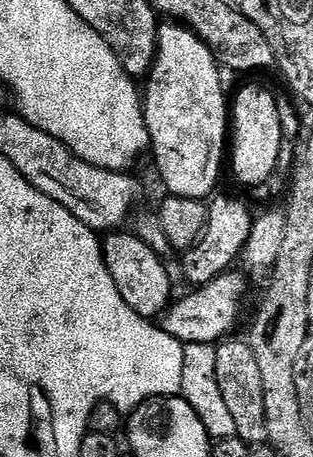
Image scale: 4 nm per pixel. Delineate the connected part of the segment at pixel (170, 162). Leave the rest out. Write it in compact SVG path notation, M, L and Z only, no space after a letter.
M176 20L166 23L158 29L157 58L143 86L151 155L170 195L205 200L218 189L221 165L227 162L231 110L217 67L218 55L188 26Z

